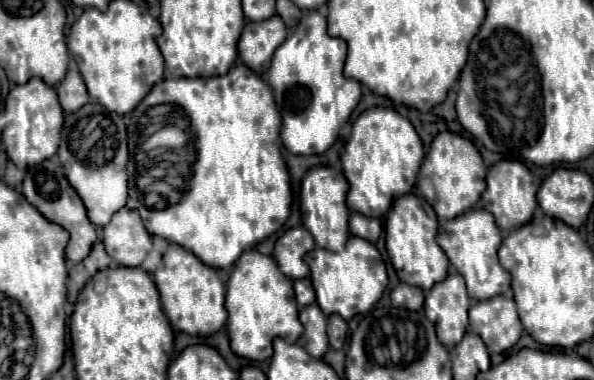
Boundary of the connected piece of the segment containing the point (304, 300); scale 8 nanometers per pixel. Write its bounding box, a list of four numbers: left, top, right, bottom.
[293,278,315,308]

